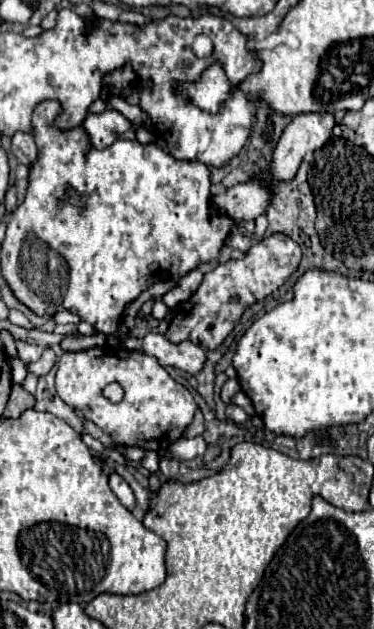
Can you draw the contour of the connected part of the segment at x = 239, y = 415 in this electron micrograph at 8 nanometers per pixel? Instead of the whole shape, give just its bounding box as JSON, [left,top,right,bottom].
[227,404,249,424]

